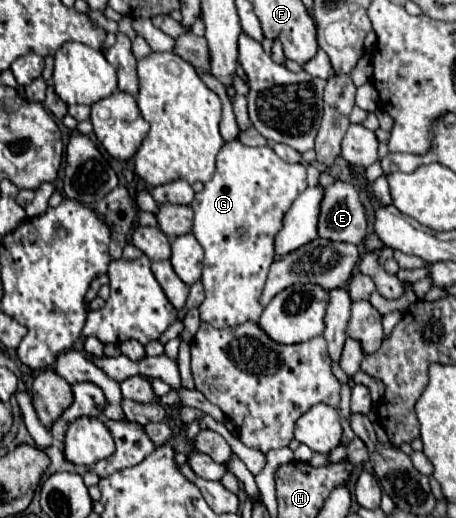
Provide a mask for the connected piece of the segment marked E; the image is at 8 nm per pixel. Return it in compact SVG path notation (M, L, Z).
M335 182L325 188L319 216L319 236L335 242L359 244L365 238L367 218L359 192L349 182Z

